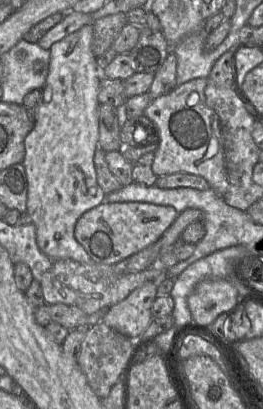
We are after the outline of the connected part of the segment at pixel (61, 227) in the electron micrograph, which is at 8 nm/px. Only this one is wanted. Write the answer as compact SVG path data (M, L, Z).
M93 24L85 25L50 48L50 62L34 128L26 136L22 162L27 176L27 213L36 228L40 250L52 259L70 259L82 264L95 263L75 239L77 220L86 211L104 203L106 194L98 185L94 154L99 144L98 92L103 77L92 52Z

